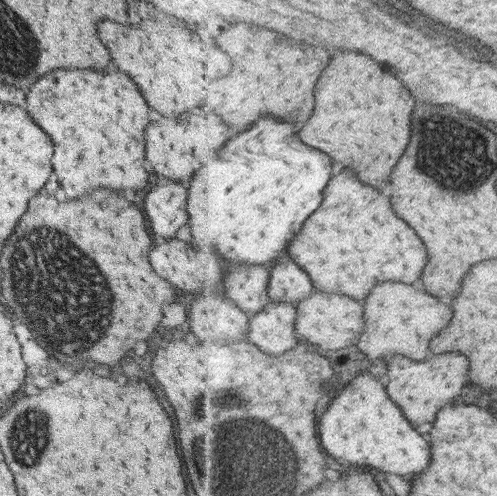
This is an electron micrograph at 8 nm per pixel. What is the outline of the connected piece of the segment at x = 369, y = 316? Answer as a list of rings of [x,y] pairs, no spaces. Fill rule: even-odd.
[[[400,282],[376,286],[372,298],[366,298],[364,309],[366,332],[358,338],[355,348],[372,360],[396,354],[406,354],[412,360],[426,360],[432,340],[454,320],[452,306],[426,290]]]

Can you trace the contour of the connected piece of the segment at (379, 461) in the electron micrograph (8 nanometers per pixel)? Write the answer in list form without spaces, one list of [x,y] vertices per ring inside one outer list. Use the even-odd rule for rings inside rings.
[[[364,374],[352,382],[334,400],[324,416],[324,422],[320,424],[324,446],[328,446],[326,450],[332,456],[348,460],[354,466],[372,466],[382,472],[414,480],[420,472],[430,468],[432,446],[404,416],[389,391],[374,374]]]

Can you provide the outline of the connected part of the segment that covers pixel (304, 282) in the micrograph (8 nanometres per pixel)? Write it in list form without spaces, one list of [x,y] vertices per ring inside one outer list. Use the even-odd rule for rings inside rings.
[[[288,253],[272,268],[269,291],[273,302],[291,302],[298,307],[315,289],[310,274]]]

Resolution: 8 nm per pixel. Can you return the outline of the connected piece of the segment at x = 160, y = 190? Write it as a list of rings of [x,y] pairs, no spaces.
[[[168,182],[154,186],[146,196],[146,214],[152,222],[152,230],[162,238],[174,238],[176,232],[188,222],[186,192],[182,184]]]

